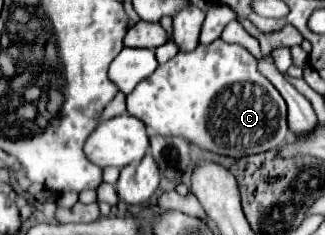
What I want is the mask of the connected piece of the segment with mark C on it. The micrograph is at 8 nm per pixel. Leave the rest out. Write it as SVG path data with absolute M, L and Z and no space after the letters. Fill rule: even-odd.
M215 40L209 46L199 44L193 52L177 54L167 64L161 64L153 76L139 82L127 96L127 112L145 122L149 134L179 136L215 154L233 158L275 150L285 142L289 130L287 104L277 88L259 72L257 60L243 46L223 40Z

